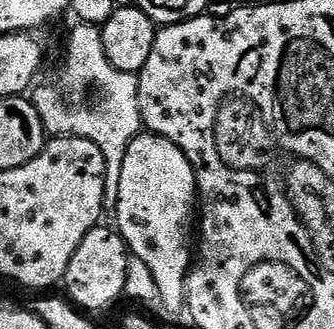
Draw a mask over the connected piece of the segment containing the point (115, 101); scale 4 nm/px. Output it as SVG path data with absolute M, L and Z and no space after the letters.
M77 22L74 25L65 40L61 73L54 78L53 84L45 84L41 89L38 87L31 99L50 137L78 136L99 146L107 166L103 206L106 213L113 214L119 202L119 174L123 174L123 158L127 158L127 146L131 146L133 139L143 132L139 76L136 72L115 70L115 66L111 66L107 50L103 47L100 24Z

